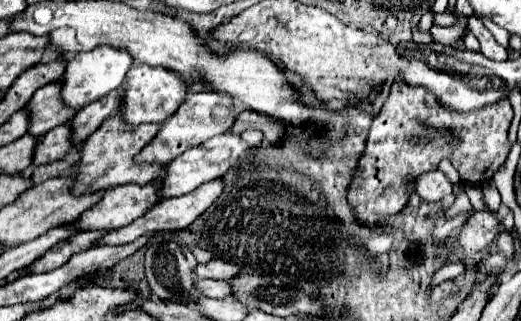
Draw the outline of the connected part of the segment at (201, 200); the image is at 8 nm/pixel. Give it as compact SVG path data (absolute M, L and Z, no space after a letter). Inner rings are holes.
M212 180L212 182L204 184L204 186L200 186L198 190L192 190L192 192L188 192L188 194L184 194L184 196L168 198L168 200L164 200L164 202L158 202L158 204L152 206L142 218L134 220L132 224L128 224L128 226L124 226L124 228L110 230L108 234L104 234L104 236L96 242L96 246L106 246L106 244L110 244L110 246L122 246L122 244L130 244L132 240L136 240L136 238L140 238L140 236L144 236L144 234L150 234L150 232L182 230L182 228L190 226L190 224L220 196L220 192L222 192L222 180Z

